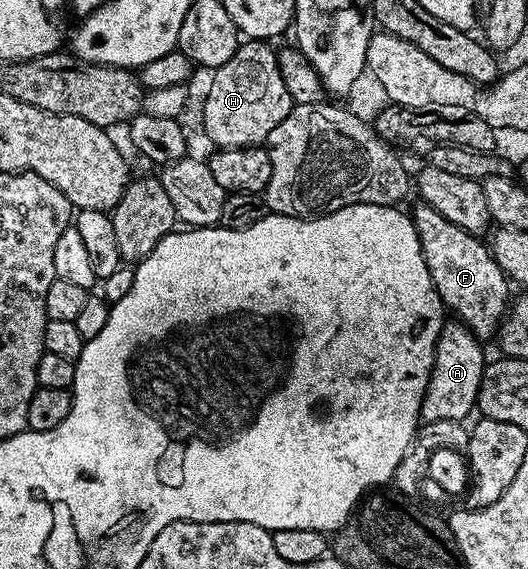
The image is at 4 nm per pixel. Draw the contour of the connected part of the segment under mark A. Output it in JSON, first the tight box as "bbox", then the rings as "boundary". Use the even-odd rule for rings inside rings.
{"bbox":[419,324,485,422],"boundary":[[[462,324],[444,325],[437,340],[433,368],[429,376],[429,384],[425,388],[423,403],[419,409],[419,417],[423,422],[437,420],[453,420],[463,422],[476,409],[479,400],[479,389],[483,379],[485,357],[480,339],[476,338]]]}

